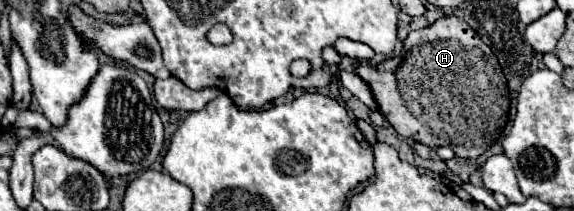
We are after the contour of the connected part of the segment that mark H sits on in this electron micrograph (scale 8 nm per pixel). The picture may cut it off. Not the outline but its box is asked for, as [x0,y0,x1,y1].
[356,16,510,158]

